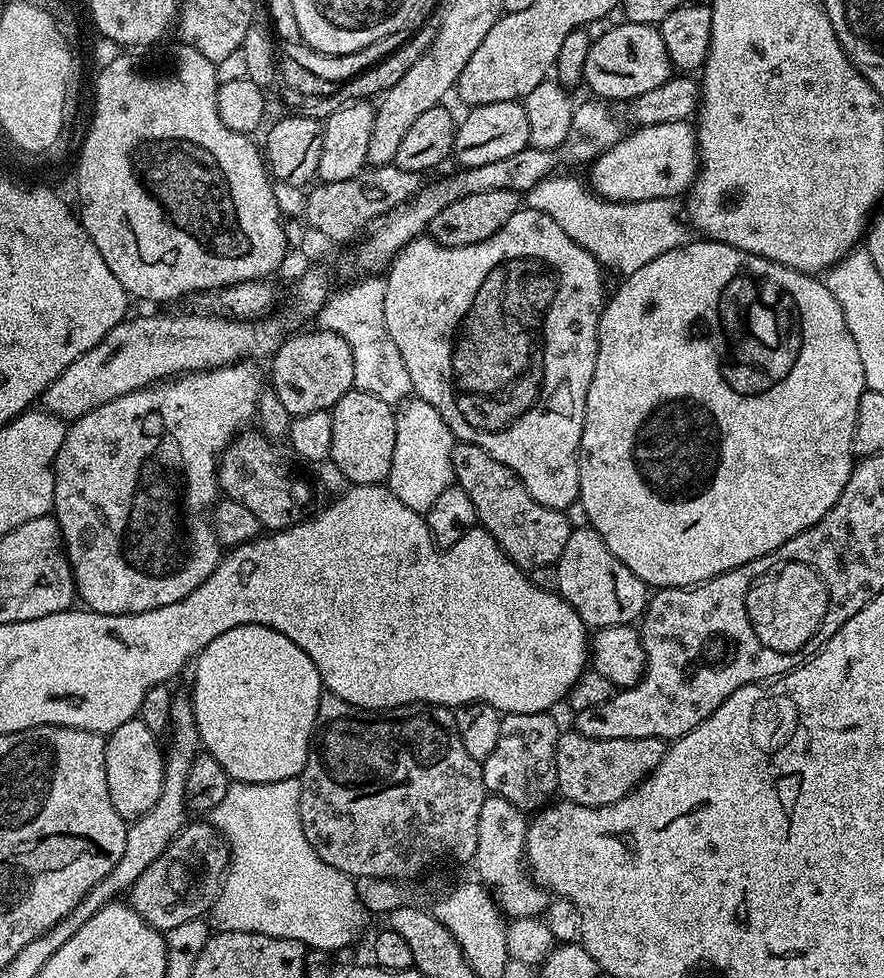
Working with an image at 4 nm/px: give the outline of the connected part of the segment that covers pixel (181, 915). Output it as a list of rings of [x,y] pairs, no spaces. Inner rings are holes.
[[[185,823],[170,846],[166,846],[166,850],[162,850],[162,854],[158,854],[158,858],[154,858],[154,862],[150,862],[150,866],[146,866],[146,870],[142,870],[139,878],[132,883],[132,909],[162,934],[184,922],[201,919],[220,894],[229,859],[224,837],[211,823]]]

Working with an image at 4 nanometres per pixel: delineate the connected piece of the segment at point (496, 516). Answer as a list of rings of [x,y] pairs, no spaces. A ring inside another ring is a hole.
[[[457,442],[452,447],[452,475],[455,483],[466,490],[470,502],[474,502],[479,527],[496,539],[498,546],[519,568],[553,566],[560,559],[566,538],[570,538],[573,529],[563,511],[534,502],[526,486],[522,486],[520,479],[502,466],[502,462],[490,458],[490,454],[478,446]]]

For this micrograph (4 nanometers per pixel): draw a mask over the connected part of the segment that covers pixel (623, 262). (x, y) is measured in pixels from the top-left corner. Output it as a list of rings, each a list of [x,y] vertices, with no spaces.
[[[580,180],[573,182],[572,196],[536,195],[527,197],[527,207],[542,210],[542,214],[550,214],[550,218],[554,218],[554,222],[558,222],[558,226],[562,226],[562,230],[566,230],[566,234],[578,242],[578,246],[595,256],[601,265],[612,266],[614,271],[620,272],[621,277],[634,274],[634,270],[642,270],[642,266],[646,266],[646,262],[654,262],[658,254],[681,248],[690,240],[689,225],[682,219],[676,200],[643,200],[619,204],[617,200],[603,200],[585,181],[583,184]]]

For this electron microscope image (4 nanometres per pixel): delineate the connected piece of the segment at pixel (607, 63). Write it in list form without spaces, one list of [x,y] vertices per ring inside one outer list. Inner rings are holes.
[[[616,22],[608,34],[592,42],[590,54],[586,54],[583,83],[588,84],[589,90],[593,92],[591,95],[601,101],[627,102],[638,98],[638,94],[658,90],[658,86],[662,86],[662,82],[666,82],[673,72],[657,25]]]

